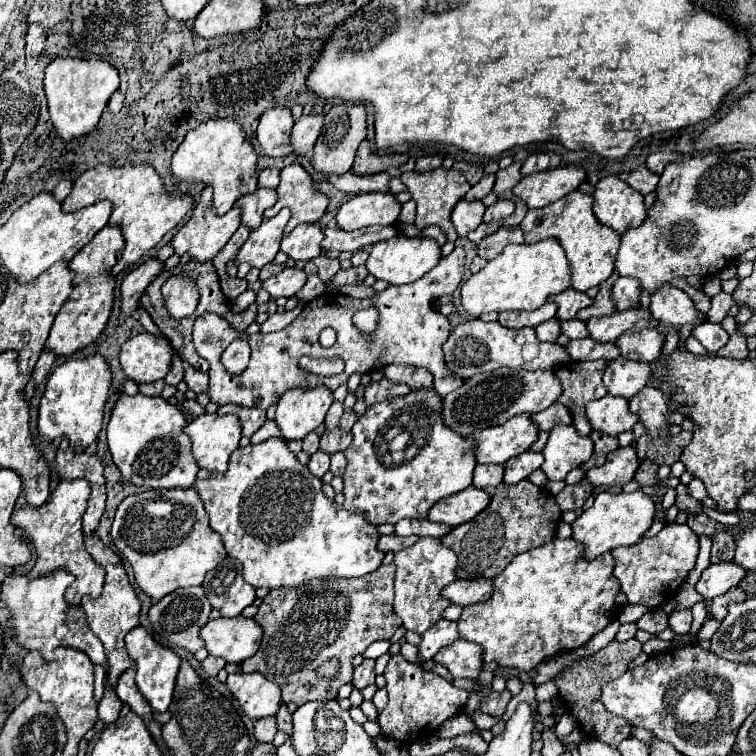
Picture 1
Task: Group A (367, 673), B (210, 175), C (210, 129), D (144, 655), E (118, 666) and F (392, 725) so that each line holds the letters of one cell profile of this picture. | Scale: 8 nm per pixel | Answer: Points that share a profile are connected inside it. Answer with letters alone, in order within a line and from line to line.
A
B C
D
E
F

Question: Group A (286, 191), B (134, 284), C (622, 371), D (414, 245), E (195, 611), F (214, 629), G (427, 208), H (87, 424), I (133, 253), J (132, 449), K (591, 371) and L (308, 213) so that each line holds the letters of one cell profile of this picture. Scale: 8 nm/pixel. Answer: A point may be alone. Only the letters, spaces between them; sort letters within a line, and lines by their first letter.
A L
B
C
D
E
F
G
H
I
J
K

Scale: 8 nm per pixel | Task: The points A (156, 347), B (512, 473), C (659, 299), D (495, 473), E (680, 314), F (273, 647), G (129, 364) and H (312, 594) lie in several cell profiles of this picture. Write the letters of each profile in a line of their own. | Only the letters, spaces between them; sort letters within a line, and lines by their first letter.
A G
B
C E
D
F H

